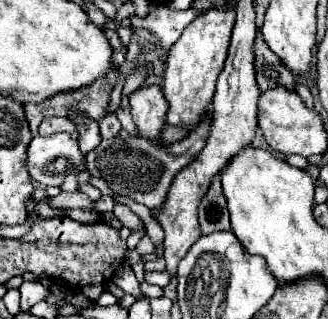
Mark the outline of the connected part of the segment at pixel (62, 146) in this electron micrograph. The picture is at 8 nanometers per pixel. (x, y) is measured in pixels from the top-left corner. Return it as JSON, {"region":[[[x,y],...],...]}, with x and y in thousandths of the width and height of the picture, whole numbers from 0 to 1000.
{"region":[[[192,420],[162,426],[107,426],[82,470],[82,533],[95,558],[131,583],[186,583],[192,545],[149,539],[149,514],[168,495],[204,495],[223,527],[241,527],[259,514],[259,483],[241,470],[241,433]]]}

